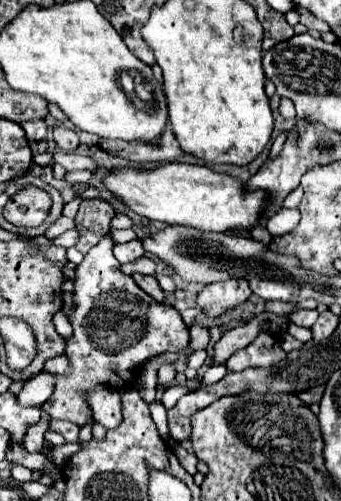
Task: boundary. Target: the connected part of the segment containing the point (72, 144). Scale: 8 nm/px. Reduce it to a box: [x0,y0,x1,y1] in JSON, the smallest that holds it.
[54,125,78,151]

